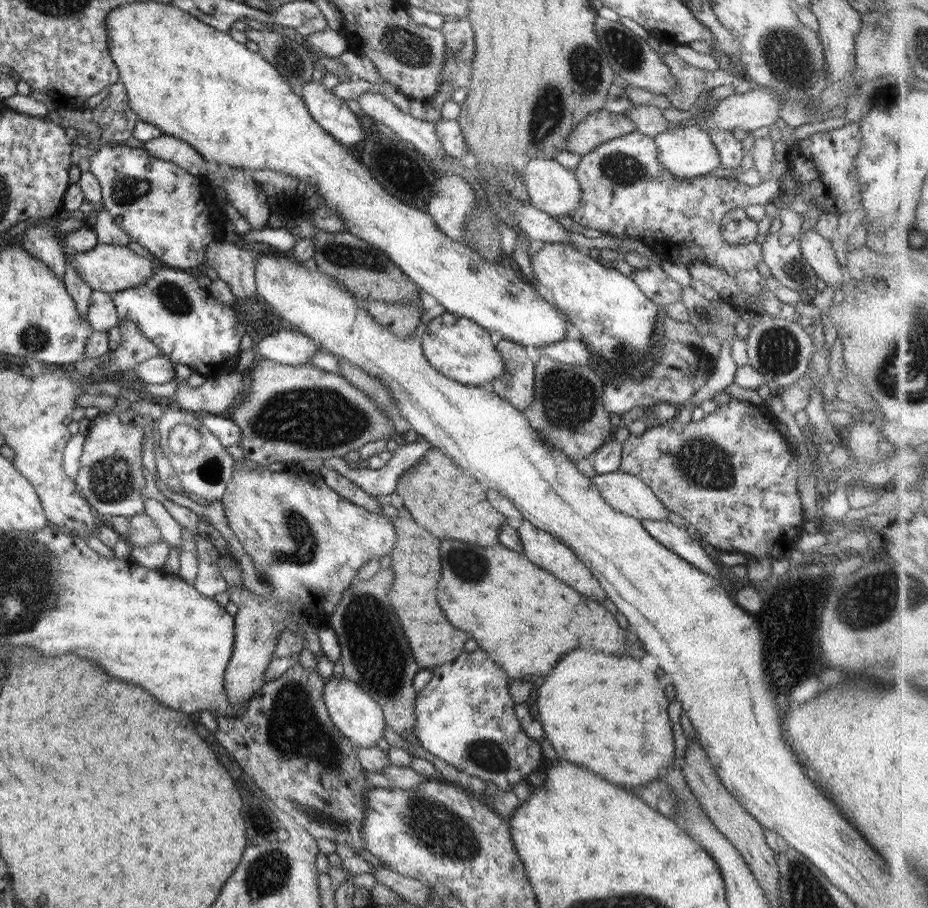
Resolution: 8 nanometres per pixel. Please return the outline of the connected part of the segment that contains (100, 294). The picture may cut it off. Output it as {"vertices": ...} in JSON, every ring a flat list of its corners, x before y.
{"vertices":[[102,290,92,291,87,312,87,319,92,331,107,332,119,323,113,296,114,293]]}

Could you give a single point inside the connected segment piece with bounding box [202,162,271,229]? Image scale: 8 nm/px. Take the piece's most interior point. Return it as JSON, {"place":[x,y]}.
{"place":[243,192]}

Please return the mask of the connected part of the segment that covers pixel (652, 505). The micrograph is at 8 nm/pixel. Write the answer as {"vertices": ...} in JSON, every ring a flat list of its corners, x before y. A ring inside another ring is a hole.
{"vertices":[[620,470,598,474,592,478,602,498,618,512,638,520,668,520,669,511,652,492,652,489,637,476]]}

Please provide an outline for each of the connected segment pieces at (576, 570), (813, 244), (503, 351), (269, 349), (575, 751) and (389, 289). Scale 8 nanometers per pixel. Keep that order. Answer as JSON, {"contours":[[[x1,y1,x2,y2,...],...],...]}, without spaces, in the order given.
{"contours":[[[522,519,519,523,515,524,515,527,524,548,524,556,530,562,534,562,536,566,540,566,546,572,554,574,558,580,562,580,564,584,572,586,582,596,592,598,594,602,606,600,606,594,600,588,600,582,592,576,592,571,566,545,562,544,562,542,549,533,538,529,532,523,528,522,528,520]],[[814,228,810,229,801,234,800,250,817,276,822,278,827,286,833,286,835,291,843,288,844,275,836,252,828,239,814,231]],[[503,338,498,344,495,344,495,347,503,358,505,371,503,375,493,380,491,386,492,392,507,402,510,402,516,409,524,412,534,402,536,361,530,359,526,353,526,347,517,342]],[[289,327,275,331,254,344,254,352,264,359,283,365,308,364,310,356,318,350,317,343,302,332,292,332]],[[572,650,538,688,536,708,545,738,550,740,558,760,584,766,596,776,624,787,639,787,653,781,675,762,674,736,668,718,668,698,654,672,646,672,640,660,612,656,596,650]],[[320,231,311,239,315,248,313,259,319,271,335,278,354,296,387,303,416,303,423,308,423,314,427,312,419,296,420,288,375,246,348,231]]]}

